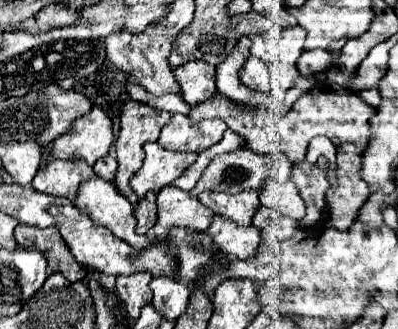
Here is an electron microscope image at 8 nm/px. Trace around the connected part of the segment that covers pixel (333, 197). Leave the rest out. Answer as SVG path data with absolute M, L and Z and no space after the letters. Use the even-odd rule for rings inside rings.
M317 83L311 91L307 91L287 115L271 119L269 111L257 111L255 107L243 109L237 107L235 101L227 99L225 95L215 95L215 99L209 99L201 105L191 107L189 119L191 123L201 123L203 119L219 117L227 123L231 131L241 135L245 139L245 147L255 153L271 153L271 151L283 151L287 159L293 163L305 161L307 145L315 135L325 135L329 139L337 139L337 169L335 175L339 179L339 185L329 187L325 191L325 205L327 205L327 223L331 227L339 227L339 231L347 231L347 227L357 219L359 209L365 205L369 197L367 183L361 181L359 177L359 167L361 167L361 155L367 147L371 129L369 129L369 119L373 117L375 109L367 105L359 95L343 89L343 87L331 87L329 83Z

